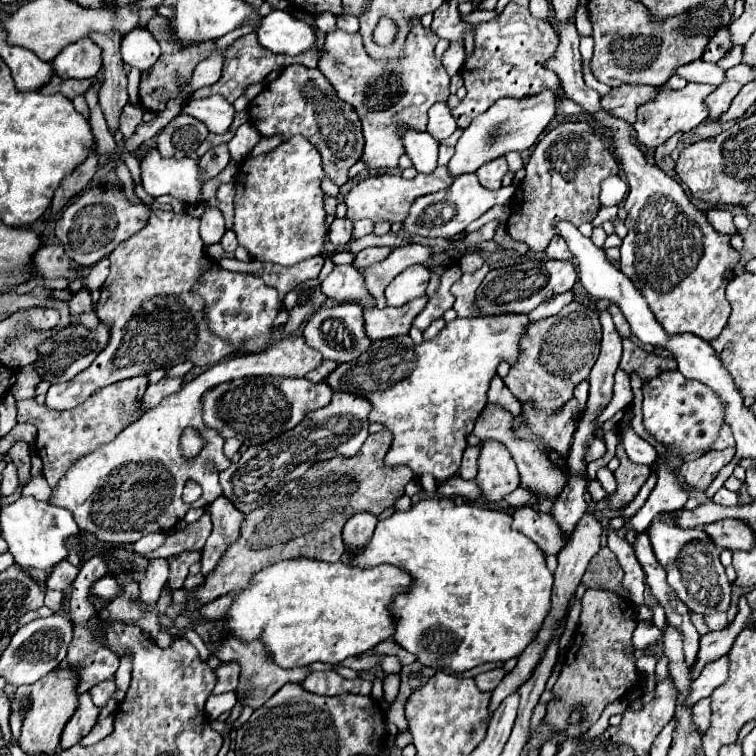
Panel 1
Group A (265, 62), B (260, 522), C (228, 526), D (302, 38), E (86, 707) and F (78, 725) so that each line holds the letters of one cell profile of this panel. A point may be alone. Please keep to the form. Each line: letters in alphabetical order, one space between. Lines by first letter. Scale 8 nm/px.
A
B
C
D
E F

